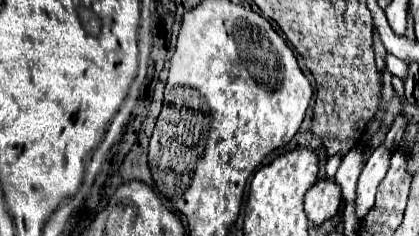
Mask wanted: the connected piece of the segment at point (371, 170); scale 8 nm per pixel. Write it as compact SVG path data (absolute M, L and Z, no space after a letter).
M378 147L374 155L368 159L360 179L358 179L358 189L356 189L356 215L358 219L364 219L364 215L374 207L374 197L380 181L388 173L390 167L390 157L392 151L386 147Z

